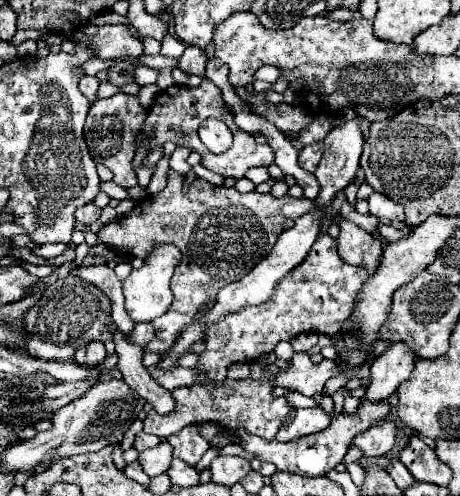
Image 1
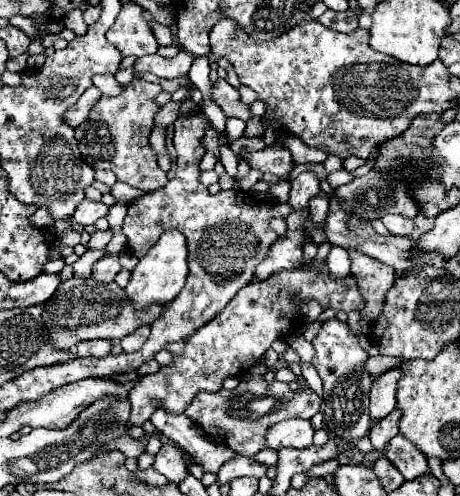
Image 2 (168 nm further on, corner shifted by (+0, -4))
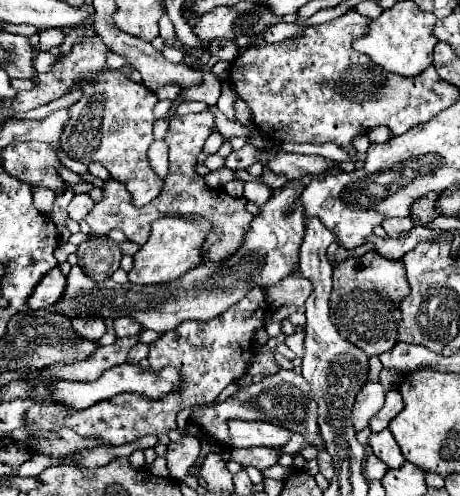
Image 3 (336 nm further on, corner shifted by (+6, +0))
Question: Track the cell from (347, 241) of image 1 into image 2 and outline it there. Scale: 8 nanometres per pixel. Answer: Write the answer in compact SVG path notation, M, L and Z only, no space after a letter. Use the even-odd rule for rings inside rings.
M347 250L347 252L351 258L351 274L357 278L359 288L363 288L363 296L367 298L367 306L359 312L367 324L363 334L367 334L369 326L379 316L383 298L385 298L387 290L393 286L397 272L391 270L391 266L383 266L375 258L367 258L367 256L359 254L357 250Z

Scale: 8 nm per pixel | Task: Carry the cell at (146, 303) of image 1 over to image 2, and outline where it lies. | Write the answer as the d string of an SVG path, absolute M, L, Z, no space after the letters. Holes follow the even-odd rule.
M169 230L139 260L139 264L131 272L131 278L129 278L129 284L125 286L125 292L127 292L135 310L143 310L143 308L149 308L153 304L165 306L167 302L171 302L181 292L187 274L189 274L189 268L187 268L187 240L179 230Z

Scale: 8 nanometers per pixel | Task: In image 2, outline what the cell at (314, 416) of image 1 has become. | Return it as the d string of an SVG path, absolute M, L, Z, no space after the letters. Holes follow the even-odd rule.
M295 418L295 420L279 422L267 434L267 448L277 450L279 446L287 446L287 448L311 446L313 434L315 434L315 430L313 430L313 424L309 420Z

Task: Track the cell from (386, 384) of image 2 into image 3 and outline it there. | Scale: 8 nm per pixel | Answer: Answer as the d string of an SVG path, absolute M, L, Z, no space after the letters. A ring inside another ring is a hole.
M367 382L361 388L361 394L357 394L353 404L353 414L351 414L355 432L367 428L369 420L381 410L383 402L385 402L385 390L379 382Z

